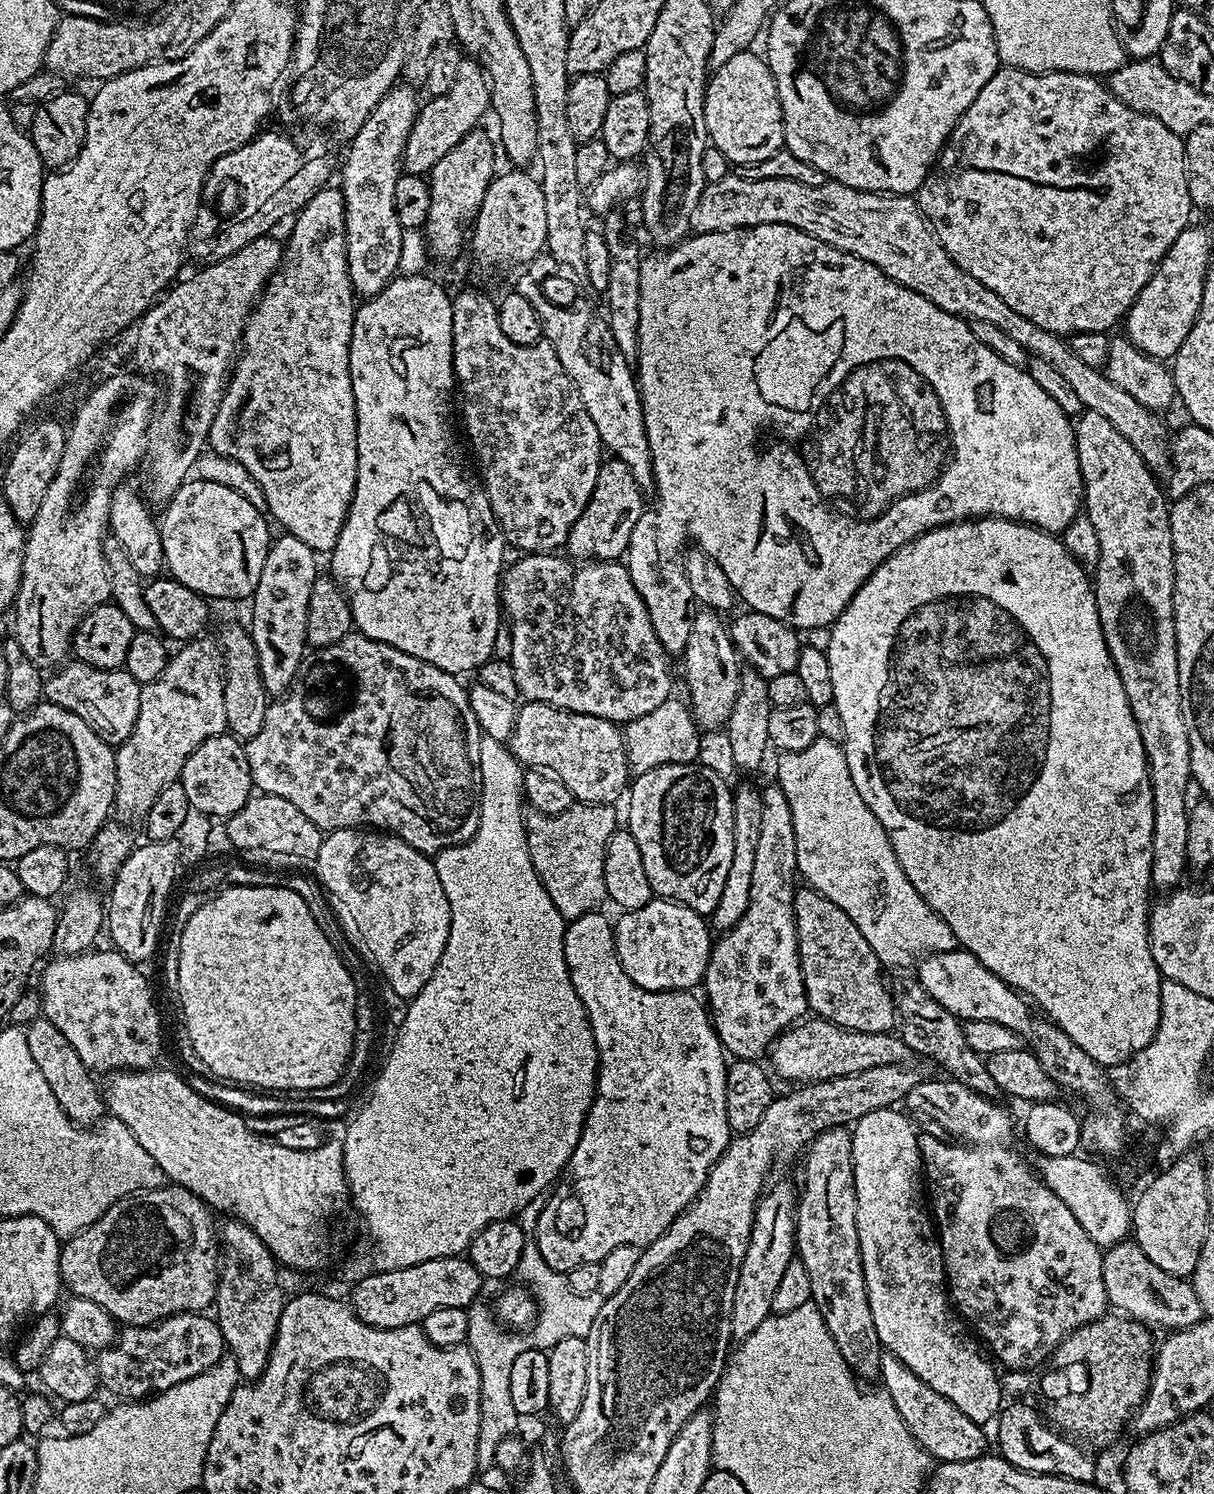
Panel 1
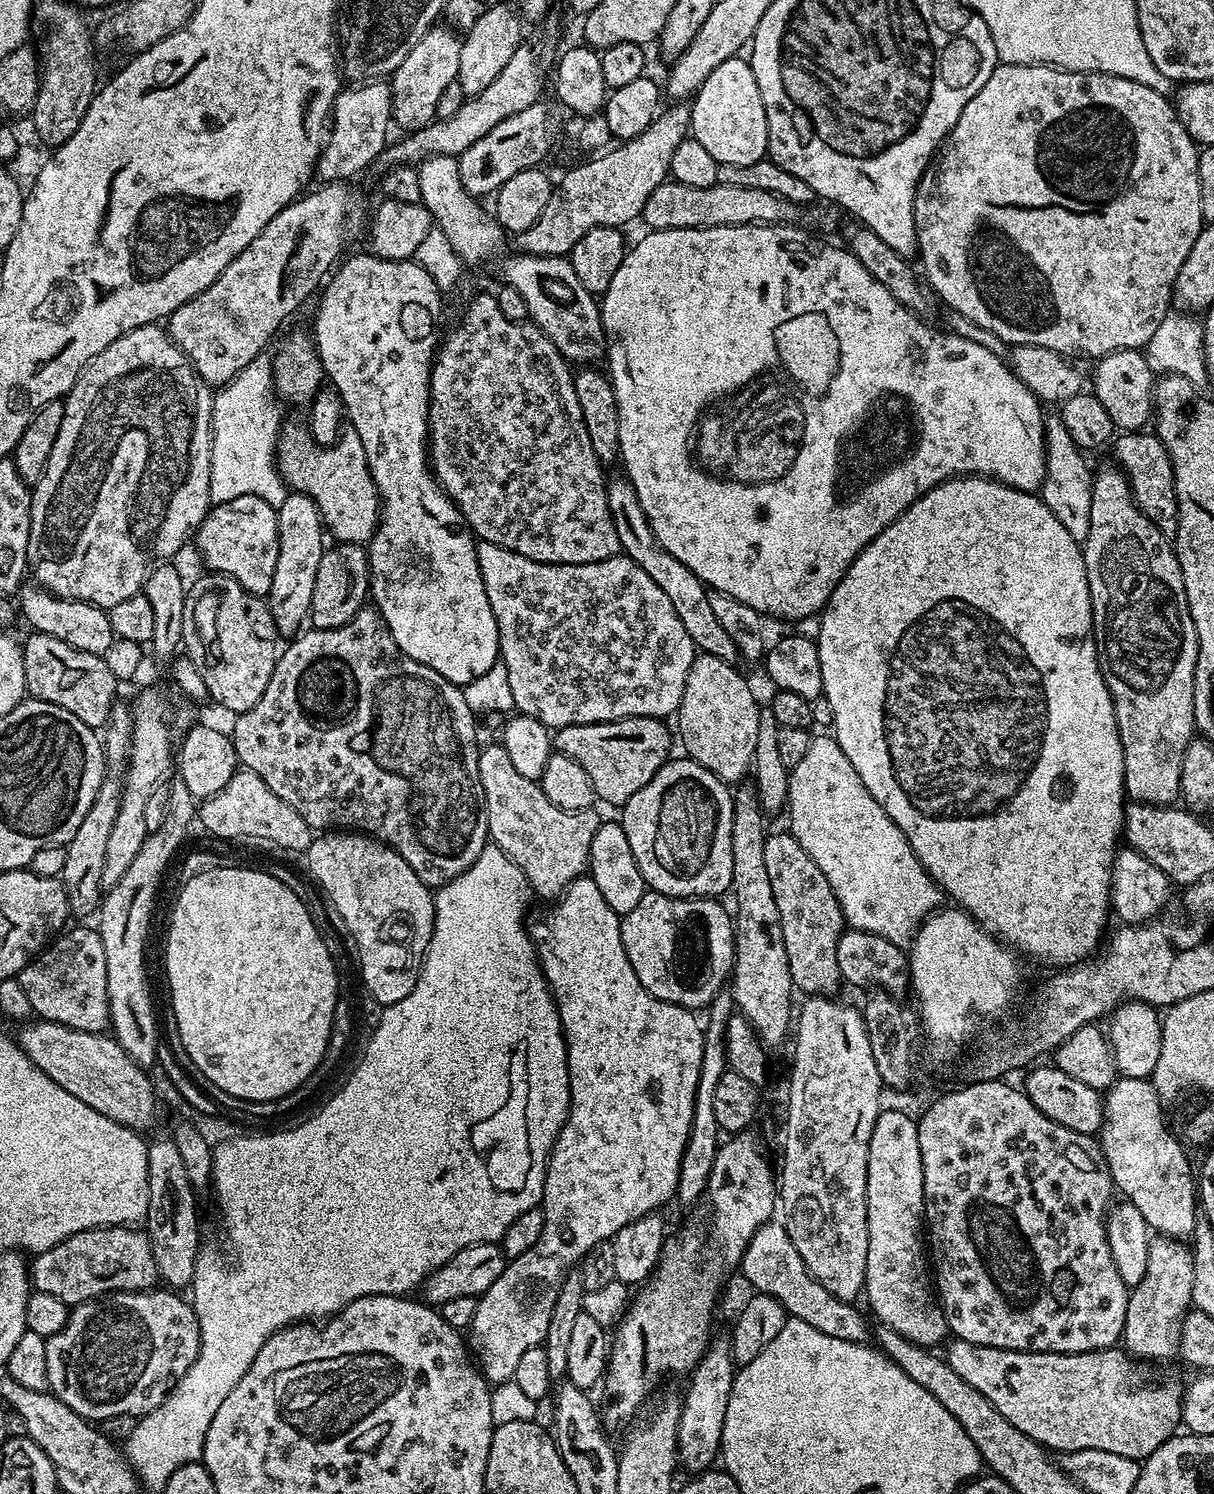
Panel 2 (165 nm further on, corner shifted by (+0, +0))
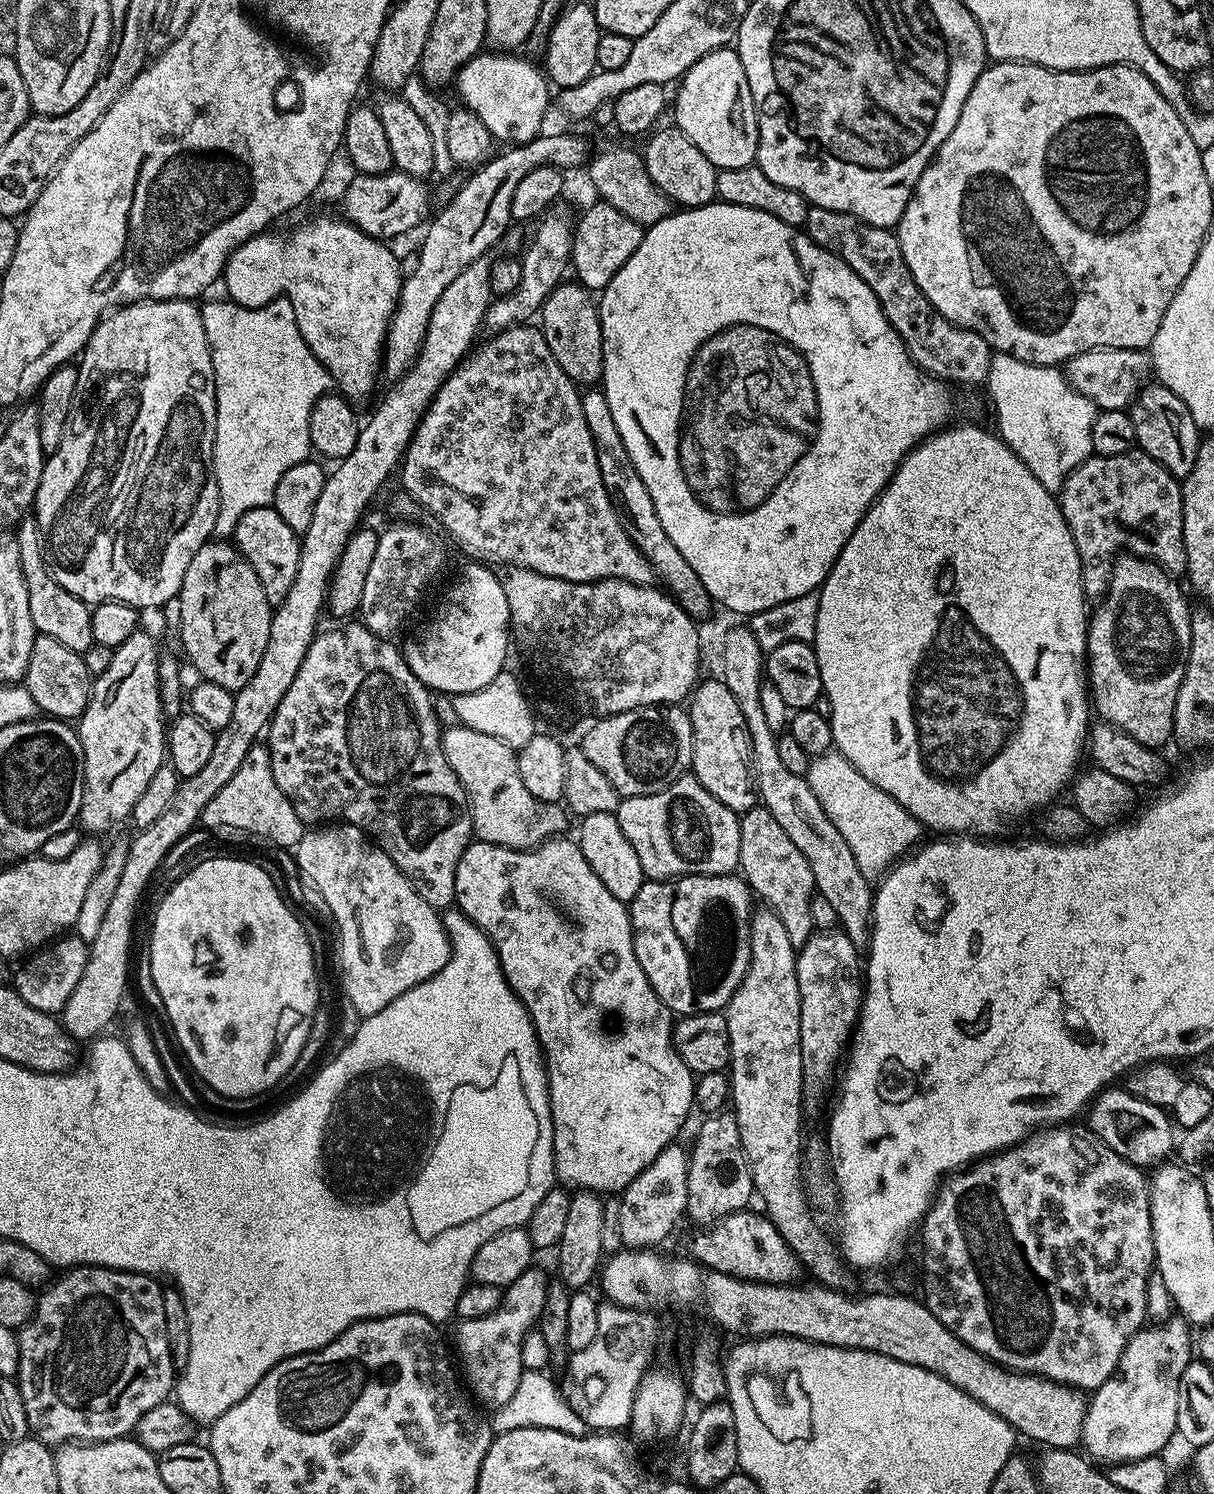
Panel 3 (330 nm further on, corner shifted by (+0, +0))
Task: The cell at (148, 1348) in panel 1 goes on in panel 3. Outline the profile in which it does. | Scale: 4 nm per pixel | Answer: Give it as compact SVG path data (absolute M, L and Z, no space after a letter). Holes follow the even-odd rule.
M81 1266L61 1271L60 1276L51 1281L39 1293L36 1301L36 1313L32 1319L19 1329L18 1350L20 1361L15 1379L20 1386L22 1402L26 1402L26 1422L29 1433L35 1439L49 1446L59 1446L69 1442L99 1442L101 1440L122 1440L135 1433L138 1418L146 1414L146 1410L158 1406L163 1400L169 1399L174 1388L174 1369L170 1358L170 1342L166 1342L166 1317L163 1309L165 1289L159 1279L145 1276L143 1272L120 1272L117 1268L98 1268Z

